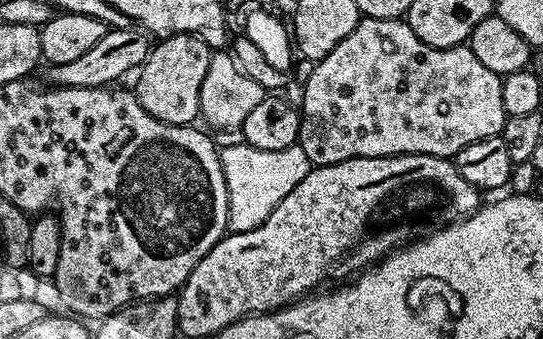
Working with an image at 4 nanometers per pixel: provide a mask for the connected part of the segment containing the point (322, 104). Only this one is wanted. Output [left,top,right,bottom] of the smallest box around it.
[297,18,507,166]

